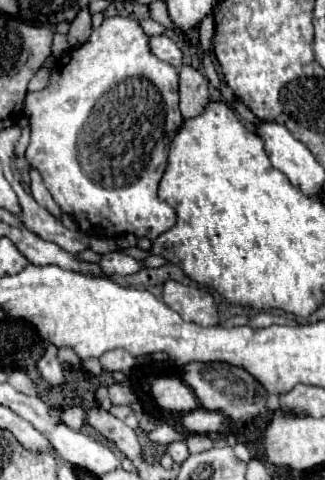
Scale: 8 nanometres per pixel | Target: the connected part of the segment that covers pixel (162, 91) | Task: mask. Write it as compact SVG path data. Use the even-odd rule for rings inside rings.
M130 17L104 19L82 47L60 57L46 89L28 93L24 111L30 115L32 131L26 159L42 175L54 201L64 213L74 215L82 231L94 237L132 233L154 241L158 235L174 227L176 211L166 201L160 201L156 191L166 171L170 143L184 121L178 109L178 71L150 53L148 35L142 31L138 21ZM82 161L84 165L88 163L92 171L84 171Z

